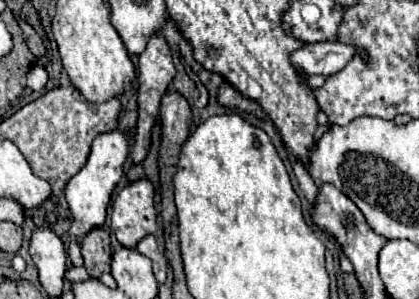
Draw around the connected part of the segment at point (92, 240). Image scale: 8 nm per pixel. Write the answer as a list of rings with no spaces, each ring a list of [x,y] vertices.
[[[93,229],[93,231],[85,237],[85,241],[83,241],[83,245],[81,245],[81,253],[83,253],[85,269],[87,269],[87,273],[89,273],[91,277],[101,277],[101,273],[110,272],[112,259],[110,233],[105,229]]]

